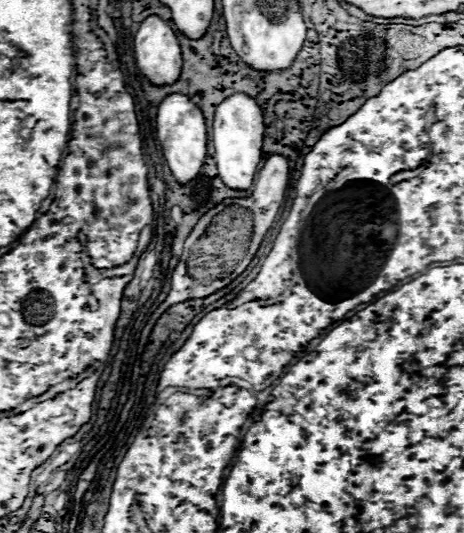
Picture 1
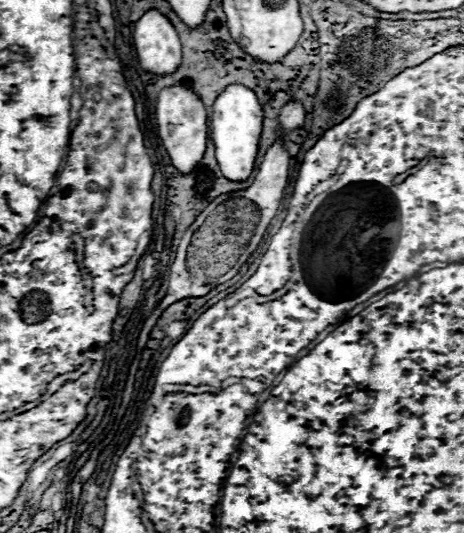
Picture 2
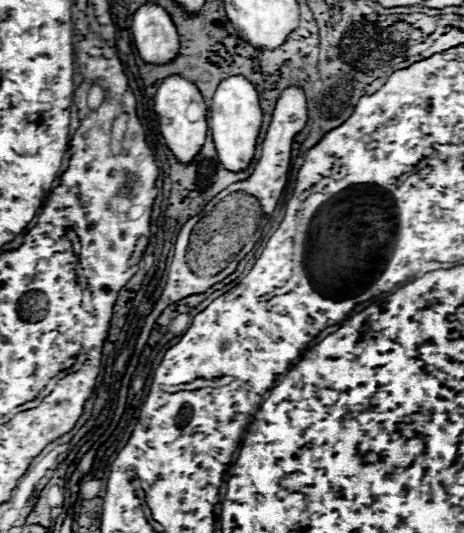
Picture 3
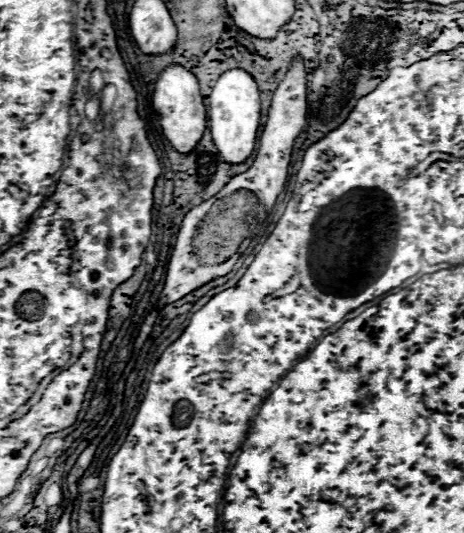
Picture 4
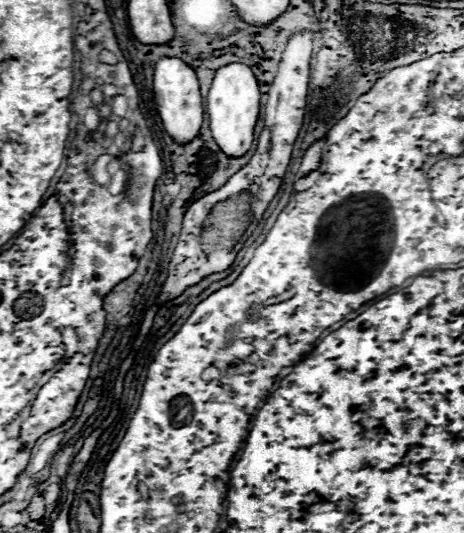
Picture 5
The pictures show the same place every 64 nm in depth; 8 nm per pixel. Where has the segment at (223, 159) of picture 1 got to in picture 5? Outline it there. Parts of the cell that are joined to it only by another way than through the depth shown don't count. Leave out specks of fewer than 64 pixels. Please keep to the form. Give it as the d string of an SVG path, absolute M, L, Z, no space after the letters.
M234 62L216 70L206 96L206 112L210 118L212 136L228 156L242 156L246 150L250 150L254 142L254 126L260 114L260 86L250 66Z

